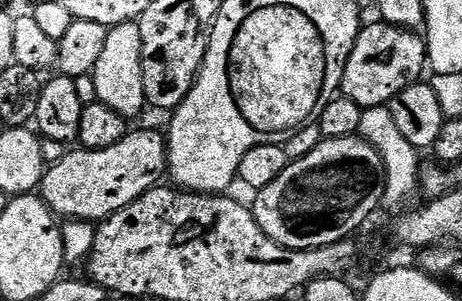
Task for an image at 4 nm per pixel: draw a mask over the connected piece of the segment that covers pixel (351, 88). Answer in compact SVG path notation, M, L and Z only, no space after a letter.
M382 21L375 22L352 40L342 63L344 72L340 75L343 98L357 103L361 109L387 105L396 94L419 80L420 70L426 67L426 43L419 34Z

